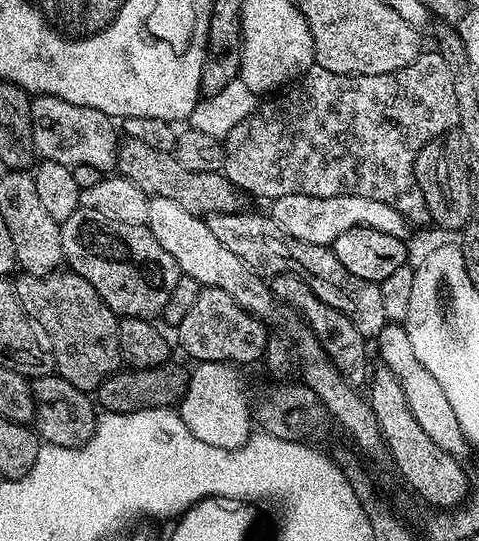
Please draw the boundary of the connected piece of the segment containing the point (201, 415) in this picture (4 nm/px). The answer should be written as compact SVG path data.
M210 360L207 362L200 362L195 365L196 369L193 367L191 369L190 375L188 377L188 389L186 390L186 394L184 395L184 399L180 401L178 405L178 411L180 417L182 418L182 422L186 424L188 429L190 430L190 434L194 434L194 438L198 438L199 440L206 441L210 446L214 446L215 448L240 448L243 444L248 441L250 433L254 428L254 412L250 407L250 400L248 404L248 396L244 393L244 380L240 377L241 369L239 367L233 366L227 362L221 362L219 360Z

